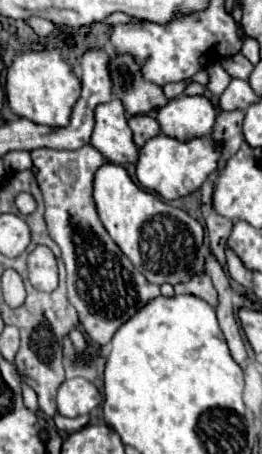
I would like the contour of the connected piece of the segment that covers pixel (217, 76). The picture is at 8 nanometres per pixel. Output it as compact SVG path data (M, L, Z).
M216 62L214 66L208 66L208 68L206 68L206 72L208 72L208 76L210 76L208 90L210 90L212 94L220 96L220 94L226 90L226 86L230 84L230 74L222 68L222 64L220 64L220 62Z

